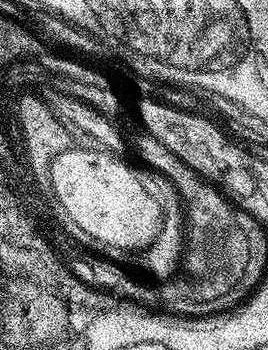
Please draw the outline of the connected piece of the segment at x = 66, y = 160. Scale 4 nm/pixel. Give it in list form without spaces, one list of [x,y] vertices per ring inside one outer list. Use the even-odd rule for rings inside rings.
[[[70,149],[62,152],[53,159],[51,165],[48,167],[47,178],[51,182],[52,194],[57,201],[60,202],[64,209],[65,215],[70,216],[70,220],[74,220],[77,231],[84,236],[94,236],[94,240],[102,240],[102,244],[111,248],[122,248],[125,252],[139,252],[153,242],[160,235],[160,228],[162,225],[162,206],[156,203],[156,198],[147,190],[146,187],[140,183],[140,178],[127,166],[124,162],[119,162],[115,153],[109,152],[106,149],[100,151],[84,151],[78,149]]]

